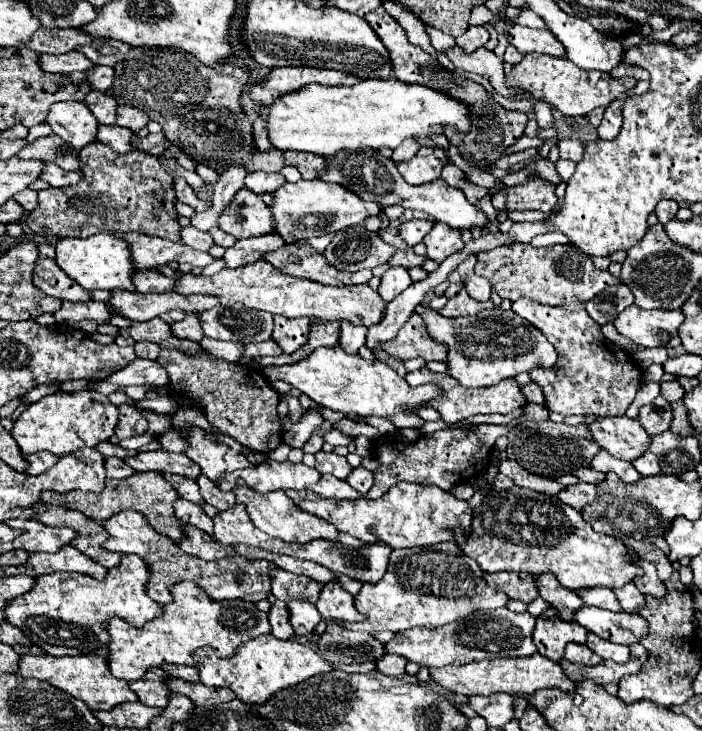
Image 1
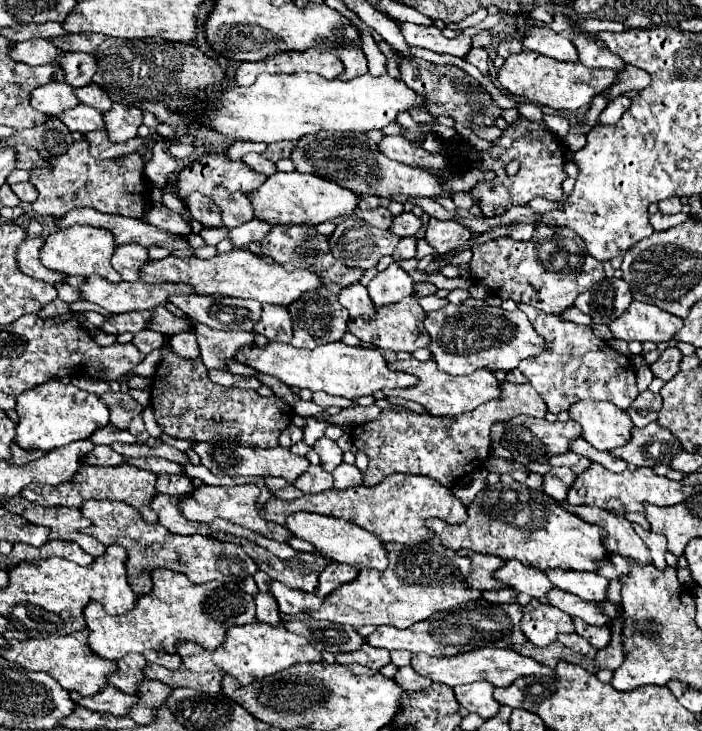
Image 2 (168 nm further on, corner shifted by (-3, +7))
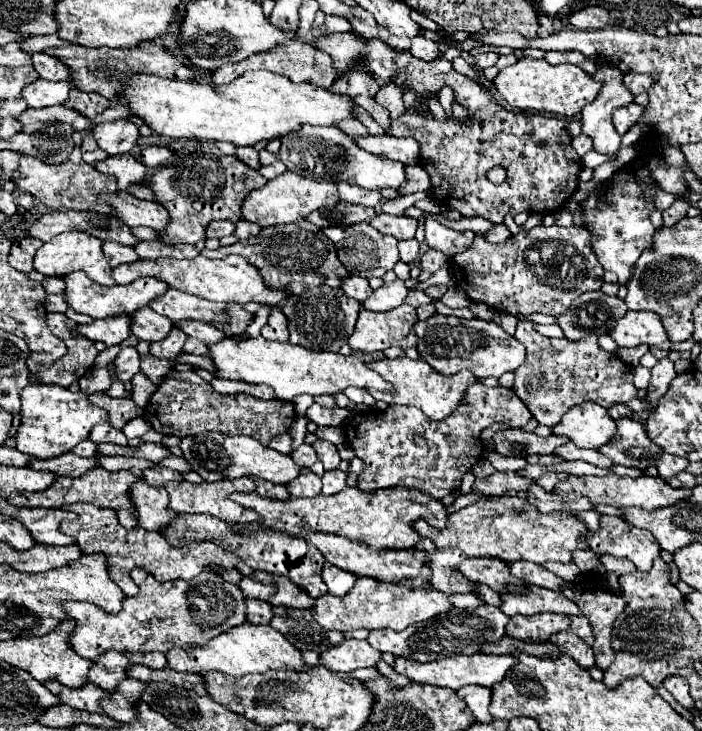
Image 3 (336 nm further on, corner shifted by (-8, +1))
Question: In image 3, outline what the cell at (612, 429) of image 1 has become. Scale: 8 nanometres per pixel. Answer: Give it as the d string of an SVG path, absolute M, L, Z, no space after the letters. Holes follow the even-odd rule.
M583 402L573 406L563 420L553 426L553 432L569 436L581 448L599 450L615 436L615 420L607 408L595 402Z

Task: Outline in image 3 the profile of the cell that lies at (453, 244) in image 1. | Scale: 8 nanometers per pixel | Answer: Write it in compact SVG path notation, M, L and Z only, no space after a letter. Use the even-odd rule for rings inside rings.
M433 218L425 220L425 240L427 240L429 248L441 250L449 258L467 250L467 246L471 246L473 238L475 238L473 232L457 232L453 228L443 226L441 222L437 222Z

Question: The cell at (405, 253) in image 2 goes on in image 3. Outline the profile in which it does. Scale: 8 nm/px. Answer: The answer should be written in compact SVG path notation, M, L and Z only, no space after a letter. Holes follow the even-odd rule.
M415 238L413 240L401 240L399 242L399 254L401 254L401 260L405 264L415 262L415 258L419 256L419 242Z

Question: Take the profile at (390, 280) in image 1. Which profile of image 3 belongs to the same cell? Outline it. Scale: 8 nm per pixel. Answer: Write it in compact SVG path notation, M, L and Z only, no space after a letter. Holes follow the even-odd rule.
M393 280L393 282L387 282L383 284L381 288L373 290L371 298L367 298L363 302L363 308L371 310L371 312L389 312L397 306L401 306L407 298L409 290L405 286L403 280Z

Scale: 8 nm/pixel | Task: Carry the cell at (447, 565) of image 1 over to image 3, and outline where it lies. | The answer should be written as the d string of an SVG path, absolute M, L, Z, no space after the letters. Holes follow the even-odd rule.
M423 572L415 582L399 582L399 586L375 582L375 578L357 578L353 590L349 590L345 596L331 596L331 594L321 596L315 602L315 608L311 610L313 620L317 620L327 630L339 630L339 632L357 630L357 628L367 628L367 630L393 628L395 632L401 632L407 626L429 620L453 608L449 594L431 588L429 576L431 574Z

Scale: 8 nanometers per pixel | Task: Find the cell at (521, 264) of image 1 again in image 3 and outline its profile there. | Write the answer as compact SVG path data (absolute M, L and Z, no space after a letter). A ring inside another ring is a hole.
M535 226L531 230L521 230L505 244L491 244L485 238L477 236L465 252L451 258L451 268L457 286L461 286L461 290L465 290L473 302L485 302L493 310L509 312L513 316L529 316L535 312L551 316L565 314L579 294L585 290L601 290L603 286L603 266L599 266L599 260L595 258L589 244L589 232L583 226Z

